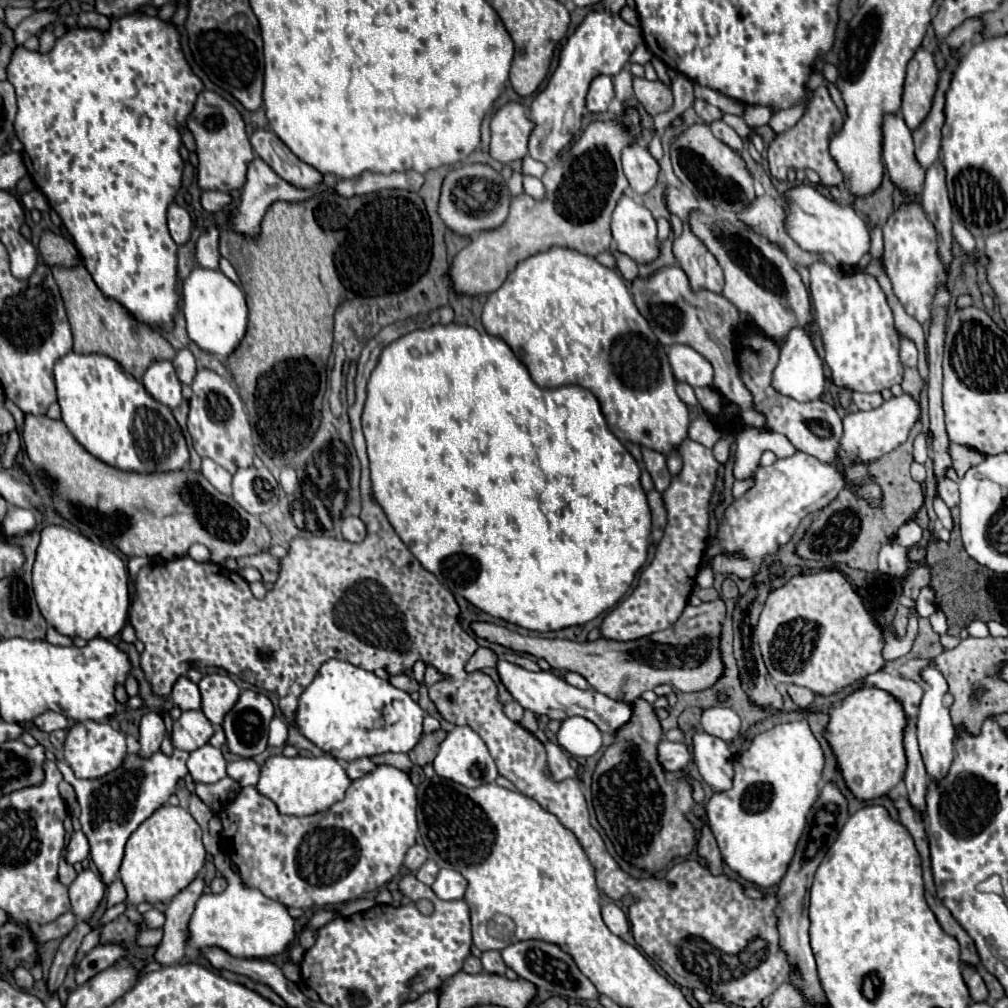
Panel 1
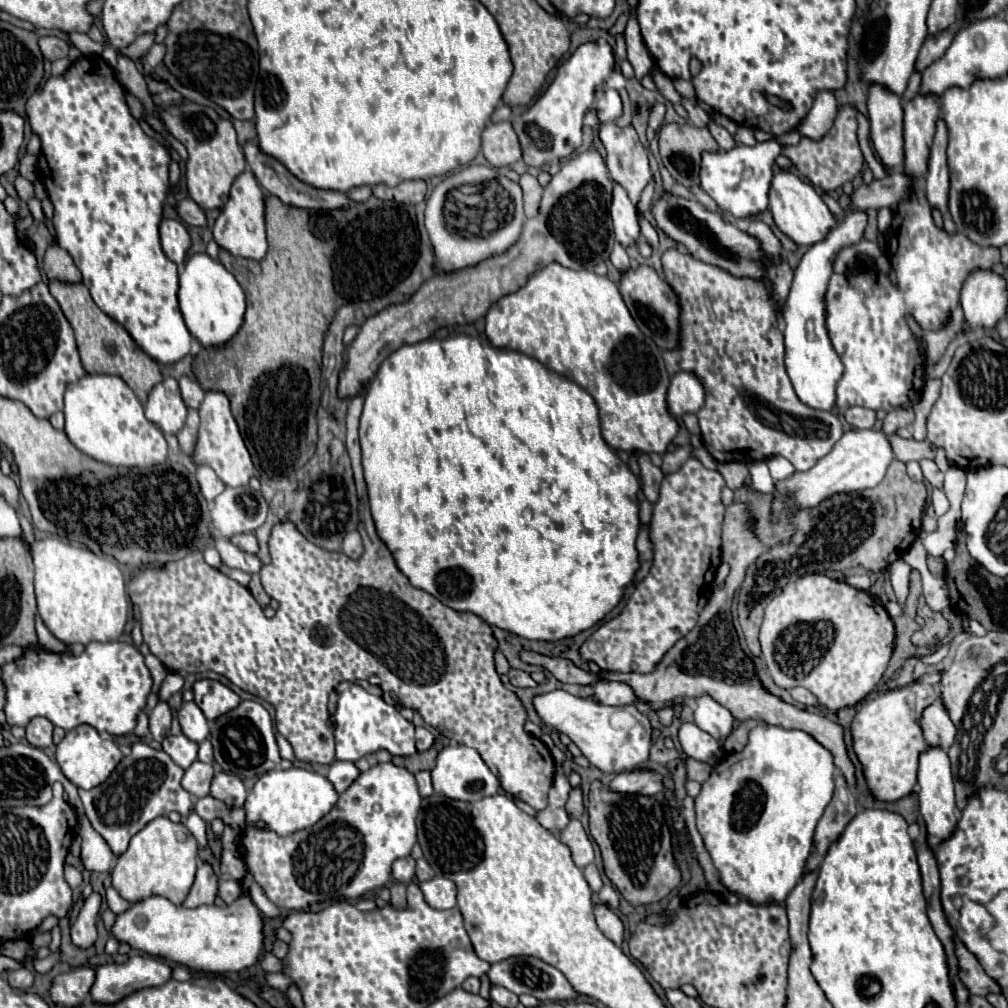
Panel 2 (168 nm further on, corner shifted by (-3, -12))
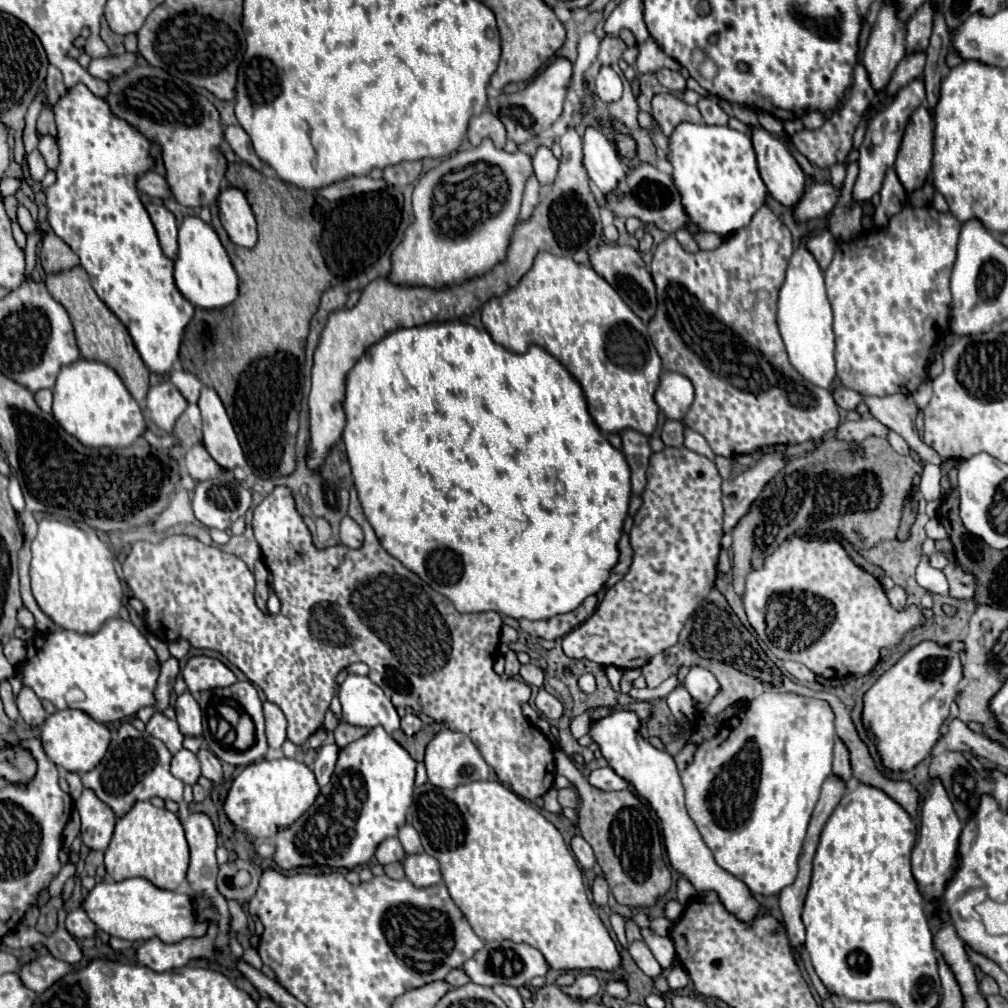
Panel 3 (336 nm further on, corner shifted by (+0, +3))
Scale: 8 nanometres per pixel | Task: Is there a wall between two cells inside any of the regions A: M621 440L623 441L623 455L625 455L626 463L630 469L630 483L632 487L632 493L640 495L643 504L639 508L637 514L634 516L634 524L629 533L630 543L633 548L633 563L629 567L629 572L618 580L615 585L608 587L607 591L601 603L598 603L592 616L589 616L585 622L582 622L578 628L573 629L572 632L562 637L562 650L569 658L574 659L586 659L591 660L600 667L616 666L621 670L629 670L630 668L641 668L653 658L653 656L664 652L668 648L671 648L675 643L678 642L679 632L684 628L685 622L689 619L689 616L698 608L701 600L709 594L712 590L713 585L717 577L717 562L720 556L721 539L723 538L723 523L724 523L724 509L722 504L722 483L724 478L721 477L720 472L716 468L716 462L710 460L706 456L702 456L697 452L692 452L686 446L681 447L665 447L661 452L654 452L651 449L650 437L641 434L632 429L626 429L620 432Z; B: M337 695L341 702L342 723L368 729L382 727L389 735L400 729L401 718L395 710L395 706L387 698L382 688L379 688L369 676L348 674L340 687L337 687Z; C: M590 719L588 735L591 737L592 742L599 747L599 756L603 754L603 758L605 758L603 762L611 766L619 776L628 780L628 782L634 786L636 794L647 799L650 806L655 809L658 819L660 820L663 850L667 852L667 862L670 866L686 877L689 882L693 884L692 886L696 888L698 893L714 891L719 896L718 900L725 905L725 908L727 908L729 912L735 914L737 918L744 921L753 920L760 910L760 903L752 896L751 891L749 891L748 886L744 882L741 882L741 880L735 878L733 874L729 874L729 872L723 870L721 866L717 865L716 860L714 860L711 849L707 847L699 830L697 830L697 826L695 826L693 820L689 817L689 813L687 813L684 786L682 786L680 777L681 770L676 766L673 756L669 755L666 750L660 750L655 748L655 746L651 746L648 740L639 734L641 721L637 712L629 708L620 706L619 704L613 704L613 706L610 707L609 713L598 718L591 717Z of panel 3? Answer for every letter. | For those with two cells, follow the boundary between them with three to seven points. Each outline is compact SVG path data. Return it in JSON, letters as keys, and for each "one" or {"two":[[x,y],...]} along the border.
{"A":{"two":[[654,452],[648,460],[646,483],[641,494]]},"B":"one","C":"one"}

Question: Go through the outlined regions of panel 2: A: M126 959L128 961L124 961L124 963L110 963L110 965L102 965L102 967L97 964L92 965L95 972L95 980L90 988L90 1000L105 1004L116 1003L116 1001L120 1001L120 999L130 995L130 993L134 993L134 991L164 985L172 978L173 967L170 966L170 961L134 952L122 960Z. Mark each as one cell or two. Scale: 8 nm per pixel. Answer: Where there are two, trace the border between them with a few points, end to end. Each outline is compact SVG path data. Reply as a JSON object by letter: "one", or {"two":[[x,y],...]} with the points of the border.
{"A":"one"}

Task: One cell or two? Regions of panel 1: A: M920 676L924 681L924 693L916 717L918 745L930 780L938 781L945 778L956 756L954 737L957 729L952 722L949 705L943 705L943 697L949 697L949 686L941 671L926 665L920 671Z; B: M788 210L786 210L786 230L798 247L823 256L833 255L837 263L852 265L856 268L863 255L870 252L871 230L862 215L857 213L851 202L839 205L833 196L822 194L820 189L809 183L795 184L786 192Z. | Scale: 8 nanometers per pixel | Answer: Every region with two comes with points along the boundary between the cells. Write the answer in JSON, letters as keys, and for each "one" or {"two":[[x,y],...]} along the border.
{"A":"one","B":"one"}

